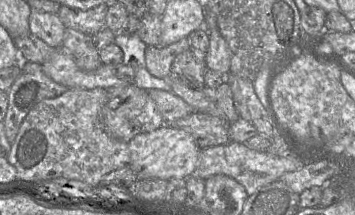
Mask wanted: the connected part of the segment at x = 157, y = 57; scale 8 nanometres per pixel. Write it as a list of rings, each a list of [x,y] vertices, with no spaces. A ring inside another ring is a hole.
[[[182,38],[166,47],[149,46],[145,50],[145,68],[156,78],[168,79],[175,57],[190,48],[188,38]]]

